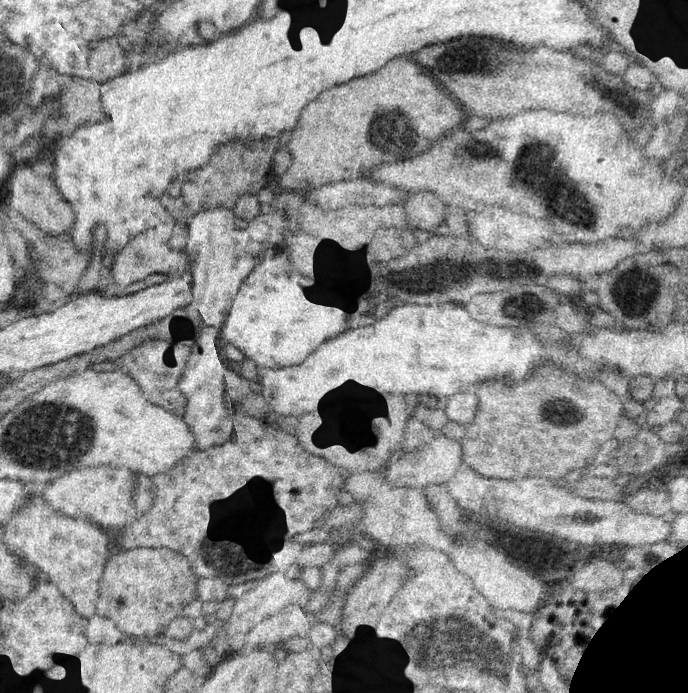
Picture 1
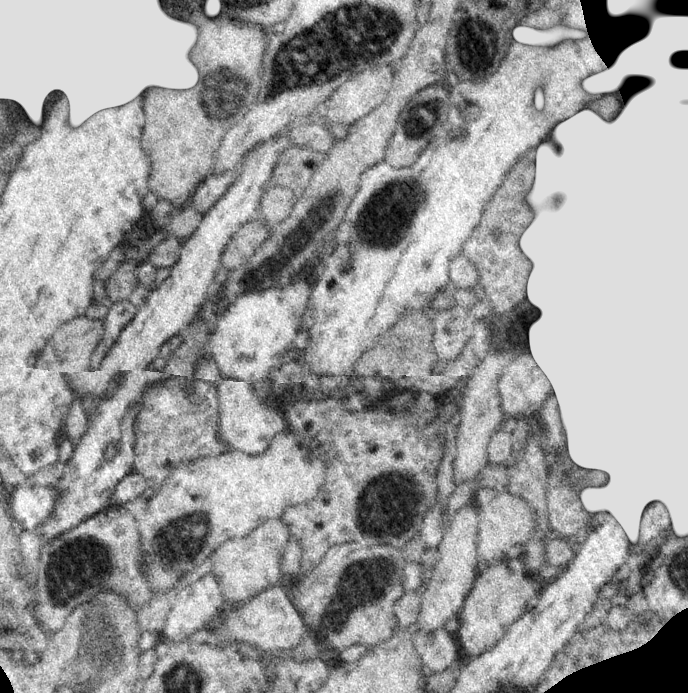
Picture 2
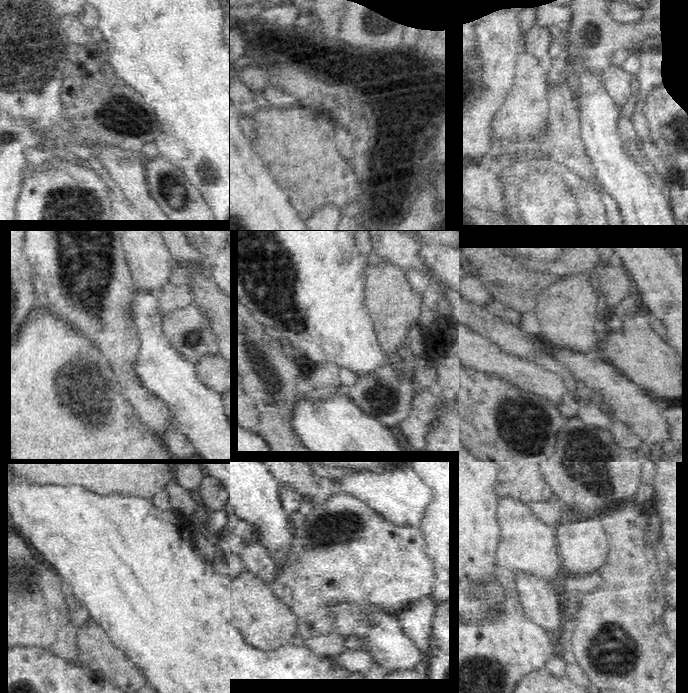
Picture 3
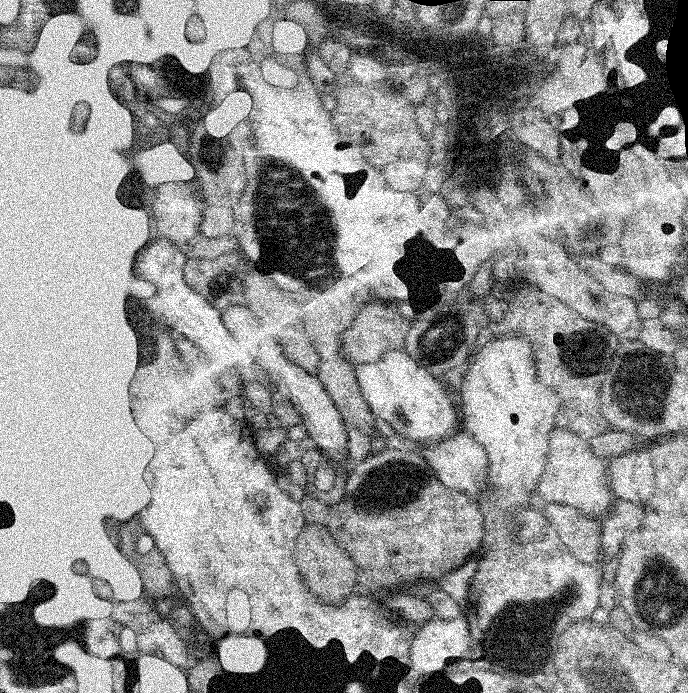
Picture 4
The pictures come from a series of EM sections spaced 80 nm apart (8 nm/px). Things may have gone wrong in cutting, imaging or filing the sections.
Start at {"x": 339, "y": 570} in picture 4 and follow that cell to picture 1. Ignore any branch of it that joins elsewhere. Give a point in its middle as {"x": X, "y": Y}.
{"x": 158, "y": 252}

